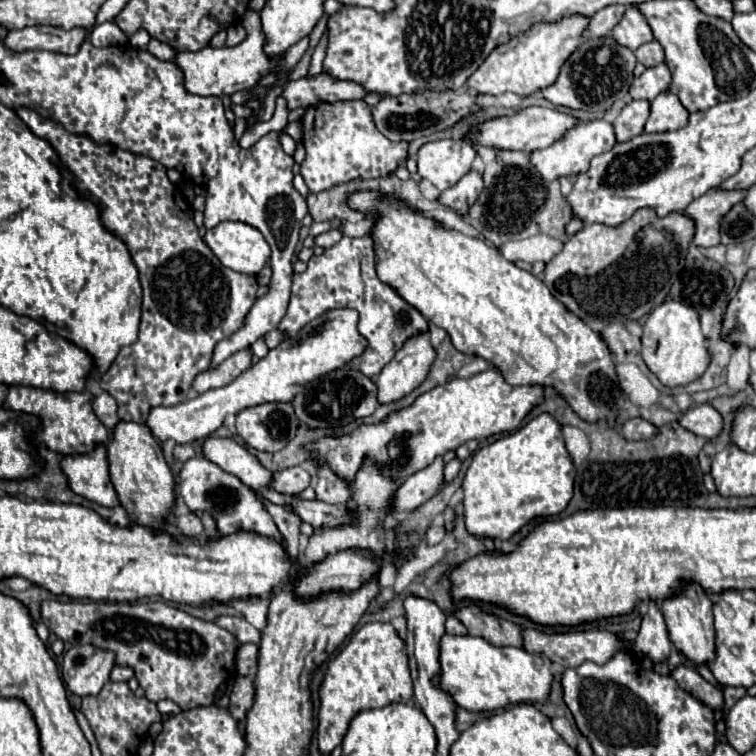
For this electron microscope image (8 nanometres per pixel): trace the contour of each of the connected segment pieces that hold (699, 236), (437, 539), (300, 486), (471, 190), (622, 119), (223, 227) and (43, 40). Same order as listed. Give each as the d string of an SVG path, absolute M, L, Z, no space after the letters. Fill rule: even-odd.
M718 188L708 190L702 198L686 206L684 214L694 220L696 234L692 238L694 246L718 246L720 244L720 220L736 204L742 202L746 190L722 192Z
M430 526L430 528L426 530L426 542L428 542L428 546L440 544L444 536L446 536L446 530L440 528L440 526Z
M294 466L294 468L286 468L274 474L274 488L278 492L286 492L286 494L298 494L302 490L306 490L312 482L312 476L302 468L302 466Z
M472 170L458 184L454 184L446 192L442 192L442 196L438 200L442 204L454 208L458 214L464 214L468 210L468 206L472 206L476 202L476 198L482 192L482 188L484 188L482 172Z
M632 100L622 108L618 118L614 120L614 132L618 142L626 142L634 136L638 136L644 130L644 122L650 114L650 102L648 100Z
M220 222L204 234L204 242L234 272L258 274L270 258L270 246L264 236L244 222Z
M28 26L20 30L12 30L4 44L14 52L24 50L48 50L48 52L60 52L60 54L76 54L80 44L86 40L84 28L72 28L62 30L56 26Z

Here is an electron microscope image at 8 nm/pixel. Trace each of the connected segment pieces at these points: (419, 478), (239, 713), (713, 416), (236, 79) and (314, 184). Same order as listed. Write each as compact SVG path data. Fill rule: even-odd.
M438 456L430 466L414 472L400 484L392 512L410 512L426 504L440 492L442 484L444 484L444 458Z
M240 676L230 692L230 714L236 720L236 724L240 724L248 712L248 708L252 706L252 698L254 698L254 684L252 684L254 676Z
M700 404L684 412L678 422L682 428L704 438L714 438L722 430L722 418L710 404Z
M248 8L242 18L244 18L244 28L248 32L248 36L242 44L238 44L234 48L206 46L198 52L180 52L176 56L176 64L184 74L186 92L198 94L198 96L232 96L234 92L252 88L260 80L262 74L266 74L272 68L278 68L282 64L282 60L270 60L262 50L264 34L262 34L262 26L260 26L260 14L252 8Z
M362 100L334 102L310 106L302 116L306 158L302 162L302 178L310 192L328 190L340 182L354 178L378 178L396 170L398 162L408 156L406 142L390 142L372 122L372 106Z

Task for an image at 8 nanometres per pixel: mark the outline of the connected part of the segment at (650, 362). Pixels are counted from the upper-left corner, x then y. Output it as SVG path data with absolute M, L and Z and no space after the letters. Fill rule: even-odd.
M666 300L660 306L656 306L644 324L642 358L650 372L654 372L656 378L668 388L684 386L698 380L712 360L706 336L700 328L698 312L676 300Z

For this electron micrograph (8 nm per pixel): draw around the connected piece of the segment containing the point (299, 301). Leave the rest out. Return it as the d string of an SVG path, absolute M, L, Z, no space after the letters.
M368 234L362 238L342 236L342 240L324 250L322 256L314 256L302 274L294 274L290 306L286 316L280 320L278 330L282 330L288 338L294 338L294 334L298 334L306 322L334 308L358 310L358 332L366 338L368 344L358 358L352 358L346 364L346 368L358 370L370 380L376 378L380 370L394 358L394 354L402 348L402 342L428 330L426 318L414 306L402 300L388 284L378 280L374 270L372 238Z

